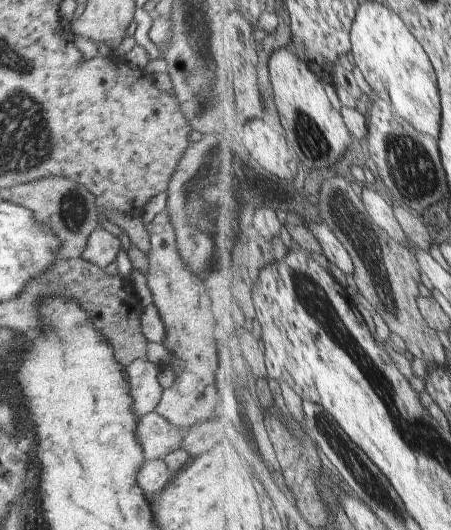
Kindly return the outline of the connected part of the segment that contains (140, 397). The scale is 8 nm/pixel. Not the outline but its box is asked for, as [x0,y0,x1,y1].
[125,359,162,417]

